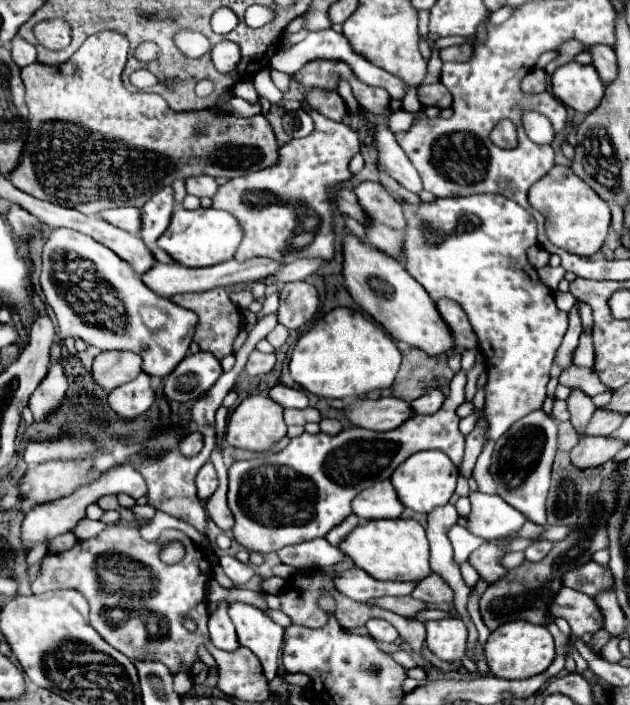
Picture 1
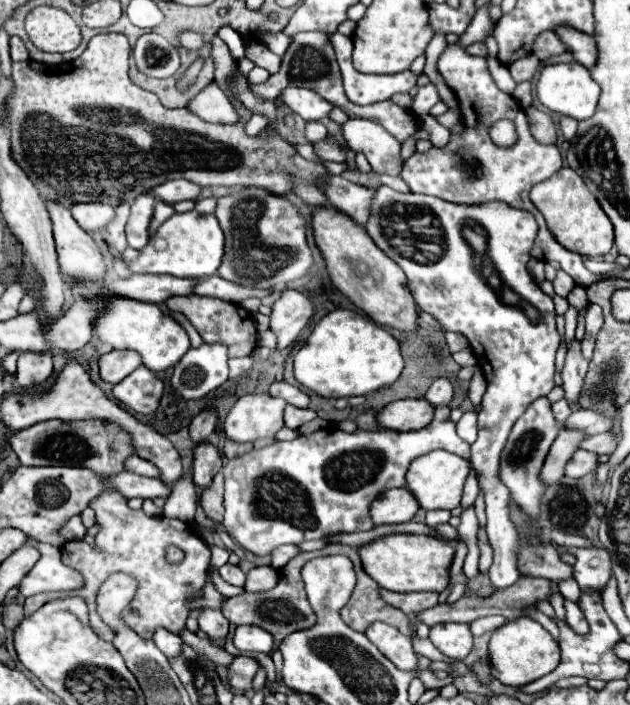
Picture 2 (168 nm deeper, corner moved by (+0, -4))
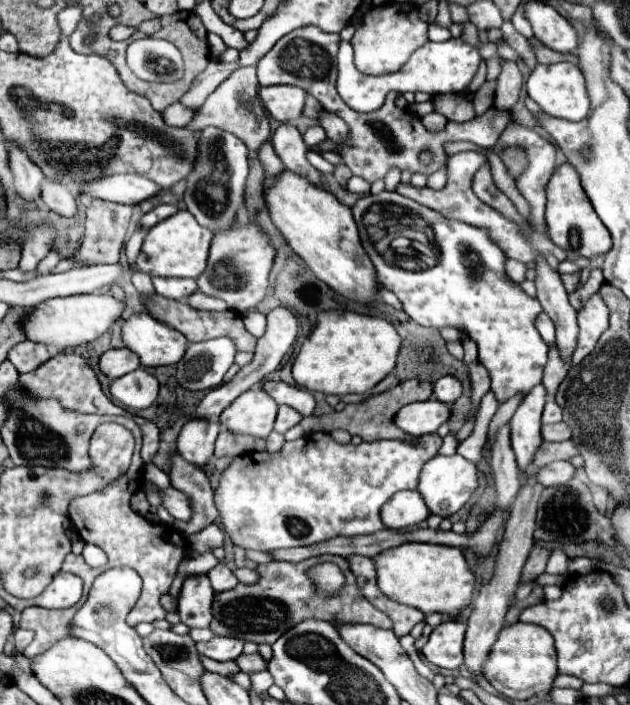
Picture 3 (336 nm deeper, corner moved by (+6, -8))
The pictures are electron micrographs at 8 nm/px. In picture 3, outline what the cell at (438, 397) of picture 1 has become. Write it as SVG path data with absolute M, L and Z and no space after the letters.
M444 376L440 378L438 382L434 382L434 396L436 400L440 402L446 402L446 404L454 404L462 394L462 382L454 376Z

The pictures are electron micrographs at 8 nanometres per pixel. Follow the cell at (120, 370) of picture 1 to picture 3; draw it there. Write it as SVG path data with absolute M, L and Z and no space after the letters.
M112 348L106 350L100 358L100 370L102 374L106 374L108 378L120 378L132 370L136 370L140 366L140 358L128 350L128 348Z

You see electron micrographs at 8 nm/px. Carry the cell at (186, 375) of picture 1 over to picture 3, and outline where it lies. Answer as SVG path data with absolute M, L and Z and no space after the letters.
M226 336L190 344L178 362L176 380L188 390L212 390L224 382L222 378L234 364L234 356L234 340Z

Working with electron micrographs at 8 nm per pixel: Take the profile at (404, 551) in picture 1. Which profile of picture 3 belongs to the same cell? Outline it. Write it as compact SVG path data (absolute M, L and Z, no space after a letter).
M404 542L394 550L384 550L374 556L378 568L378 586L380 590L404 604L422 610L422 614L444 614L448 618L458 618L460 612L474 598L476 574L466 562L466 556L460 548L450 548L442 544L424 544L424 542Z

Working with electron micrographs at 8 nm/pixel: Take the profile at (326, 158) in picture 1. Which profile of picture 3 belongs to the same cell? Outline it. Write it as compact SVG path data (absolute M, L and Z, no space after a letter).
M232 226L226 232L218 232L210 246L208 266L196 278L198 290L206 296L214 296L226 302L226 306L238 314L248 312L250 308L258 306L262 298L268 294L268 274L274 262L274 246L266 238L266 234L254 226Z

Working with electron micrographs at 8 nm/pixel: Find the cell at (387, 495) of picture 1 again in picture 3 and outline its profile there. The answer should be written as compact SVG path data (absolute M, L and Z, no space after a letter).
M406 490L406 492L394 494L390 498L390 502L386 502L382 508L382 522L394 530L420 524L428 516L430 516L430 510L428 510L426 502L422 502L422 498L416 490Z

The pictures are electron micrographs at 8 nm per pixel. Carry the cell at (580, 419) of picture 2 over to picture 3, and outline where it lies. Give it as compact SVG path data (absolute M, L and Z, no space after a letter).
M558 422L558 424L548 424L548 426L542 426L542 438L548 440L548 442L562 442L562 440L570 440L570 426L564 424L564 422Z

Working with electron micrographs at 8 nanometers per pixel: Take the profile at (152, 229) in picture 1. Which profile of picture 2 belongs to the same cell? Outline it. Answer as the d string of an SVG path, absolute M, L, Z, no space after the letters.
M144 194L134 200L132 210L130 210L130 218L126 222L126 240L128 240L130 248L142 250L150 242L148 226L150 226L156 202L158 200L152 198L152 194Z

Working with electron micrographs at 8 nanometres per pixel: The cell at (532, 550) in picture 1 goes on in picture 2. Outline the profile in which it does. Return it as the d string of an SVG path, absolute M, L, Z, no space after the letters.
M564 548L576 556L576 580L582 590L602 592L612 576L610 558L604 548Z

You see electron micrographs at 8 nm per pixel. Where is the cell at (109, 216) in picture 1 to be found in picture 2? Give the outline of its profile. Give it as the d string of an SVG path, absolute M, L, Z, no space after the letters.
M74 204L72 216L86 232L104 232L104 226L112 222L114 206L110 204Z

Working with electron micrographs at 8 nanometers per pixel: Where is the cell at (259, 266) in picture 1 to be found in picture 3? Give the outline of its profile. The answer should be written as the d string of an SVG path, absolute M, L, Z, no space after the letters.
M78 294L68 298L50 298L38 304L26 318L26 338L44 342L52 350L66 350L102 336L124 312L126 304L118 302L112 294Z

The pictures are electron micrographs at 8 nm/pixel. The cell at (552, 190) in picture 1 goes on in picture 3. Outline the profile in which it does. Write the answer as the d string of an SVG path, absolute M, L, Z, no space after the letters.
M562 164L550 178L546 188L546 224L548 224L548 236L550 240L584 258L594 258L600 254L606 254L612 248L612 236L608 228L602 224L598 214L594 212L586 192L580 186L578 172L570 164Z

